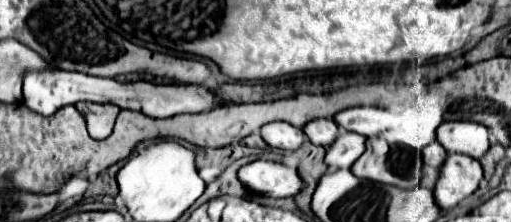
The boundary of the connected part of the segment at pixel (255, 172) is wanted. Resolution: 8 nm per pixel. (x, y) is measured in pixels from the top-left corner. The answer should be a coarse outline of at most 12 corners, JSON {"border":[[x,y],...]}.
{"border":[[256,160],[238,170],[248,190],[288,198],[302,188],[296,168]]}

